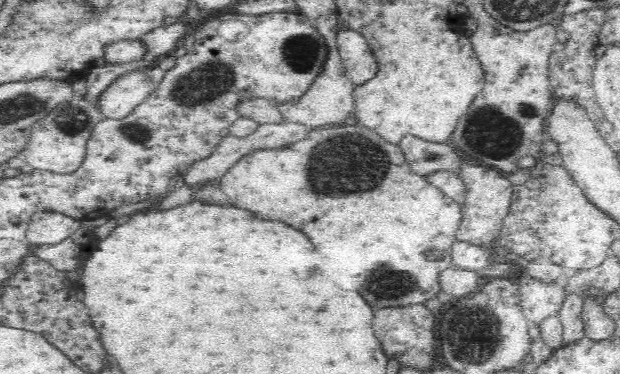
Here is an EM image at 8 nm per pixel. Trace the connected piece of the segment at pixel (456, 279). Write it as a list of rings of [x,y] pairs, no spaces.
[[[448,266],[437,274],[437,284],[443,292],[444,298],[464,298],[474,294],[481,284],[482,274],[477,271],[461,269],[456,266]]]

